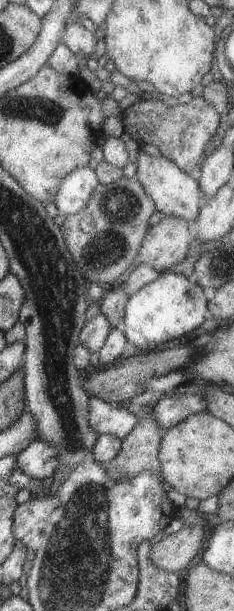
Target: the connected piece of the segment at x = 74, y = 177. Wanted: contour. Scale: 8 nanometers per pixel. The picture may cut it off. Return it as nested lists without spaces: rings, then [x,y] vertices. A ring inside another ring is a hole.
[[[89,165],[68,173],[56,191],[55,204],[59,213],[66,217],[84,209],[98,185],[96,173]]]

